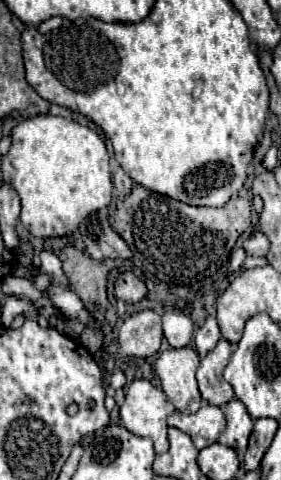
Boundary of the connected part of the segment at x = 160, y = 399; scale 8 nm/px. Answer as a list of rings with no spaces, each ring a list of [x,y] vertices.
[[[136,379],[126,387],[126,399],[120,405],[120,423],[138,437],[150,437],[154,451],[160,455],[168,451],[166,419],[172,413],[174,405],[162,389],[146,379]]]

